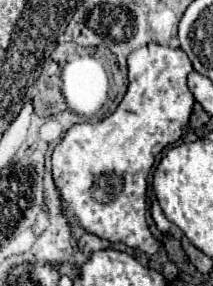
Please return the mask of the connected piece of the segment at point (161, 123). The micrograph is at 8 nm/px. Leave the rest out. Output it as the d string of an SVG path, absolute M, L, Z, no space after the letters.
M150 43L146 47L140 47L130 53L128 57L128 91L118 105L118 109L102 119L102 121L84 121L72 125L62 141L56 145L52 153L52 175L56 189L60 191L62 209L76 219L76 223L108 241L122 241L128 247L142 249L148 255L154 255L160 247L156 237L152 235L148 223L146 223L146 177L154 165L156 155L170 143L178 141L182 137L182 129L188 123L188 117L192 113L194 95L190 93L186 85L186 77L192 73L192 65L188 57L184 57L182 49L164 47L158 43Z

